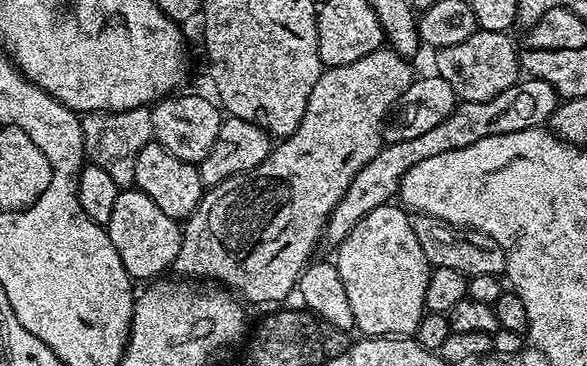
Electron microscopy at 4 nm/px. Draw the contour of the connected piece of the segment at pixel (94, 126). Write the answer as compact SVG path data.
M138 107L124 111L89 111L82 116L83 154L87 163L97 165L113 177L121 189L127 189L135 182L137 153L152 142L151 107Z

